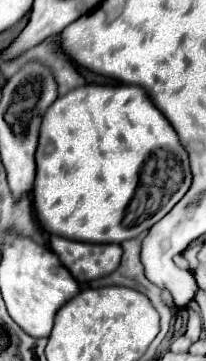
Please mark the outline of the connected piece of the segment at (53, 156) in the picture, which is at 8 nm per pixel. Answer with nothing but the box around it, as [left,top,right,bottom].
[35,85,189,243]

